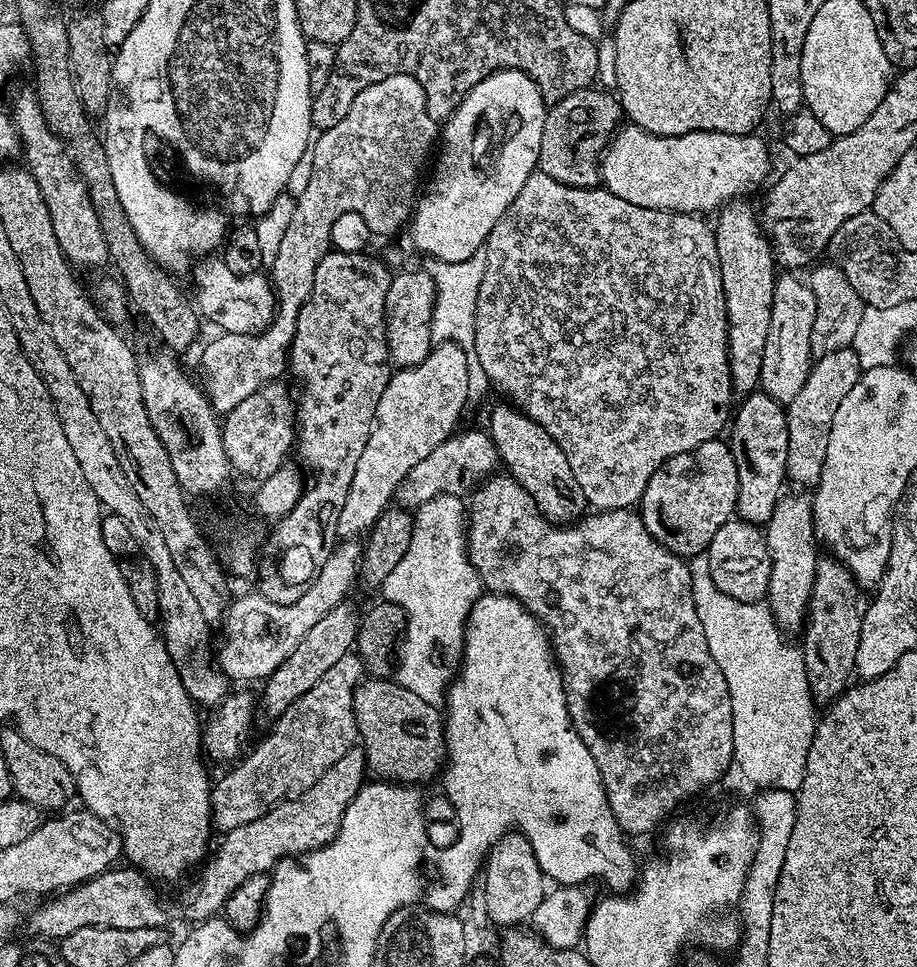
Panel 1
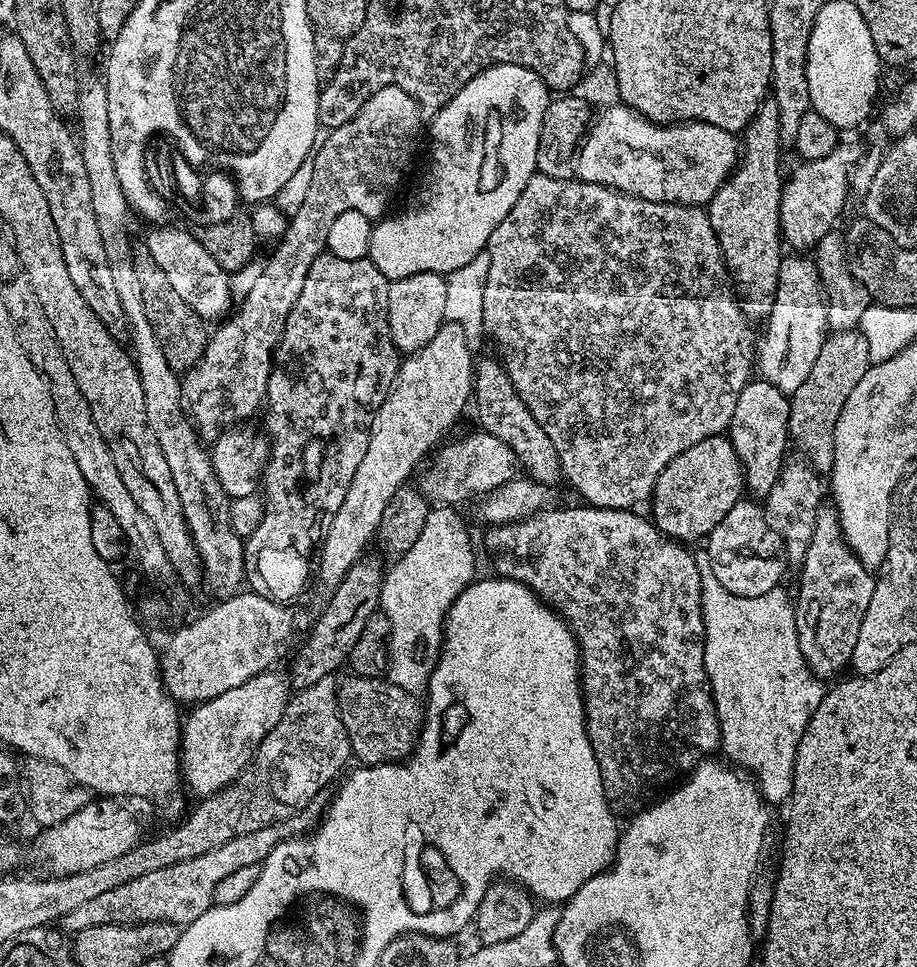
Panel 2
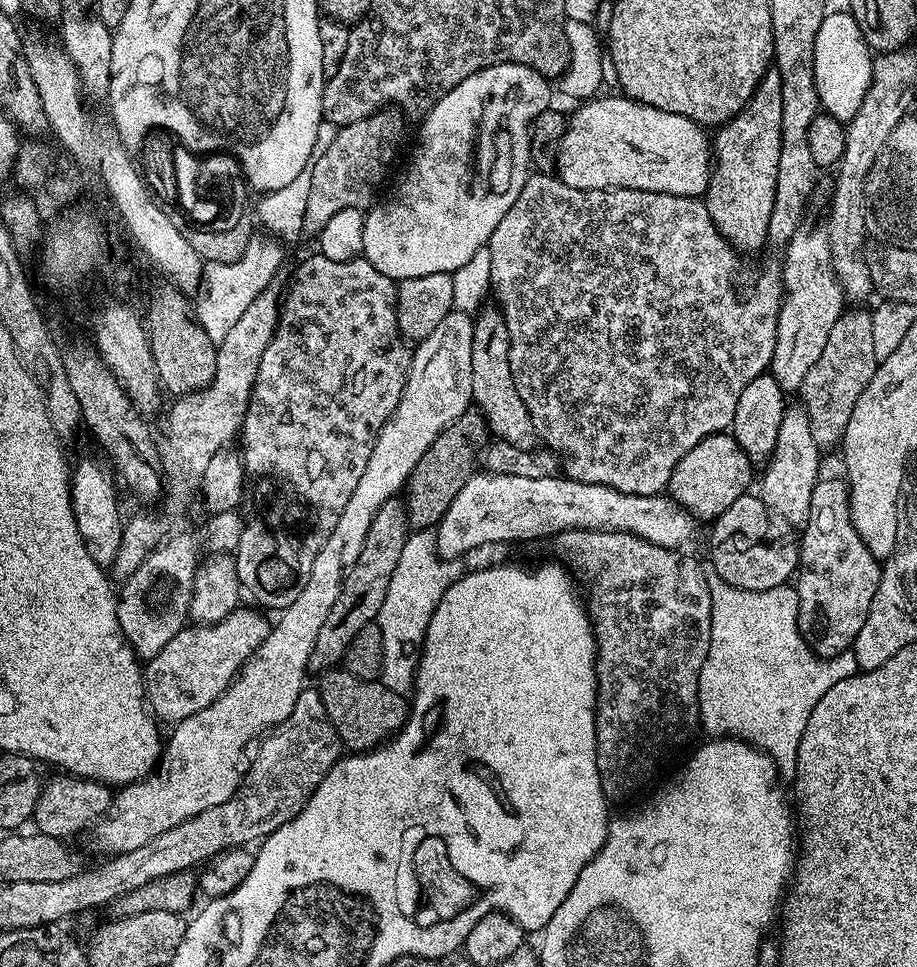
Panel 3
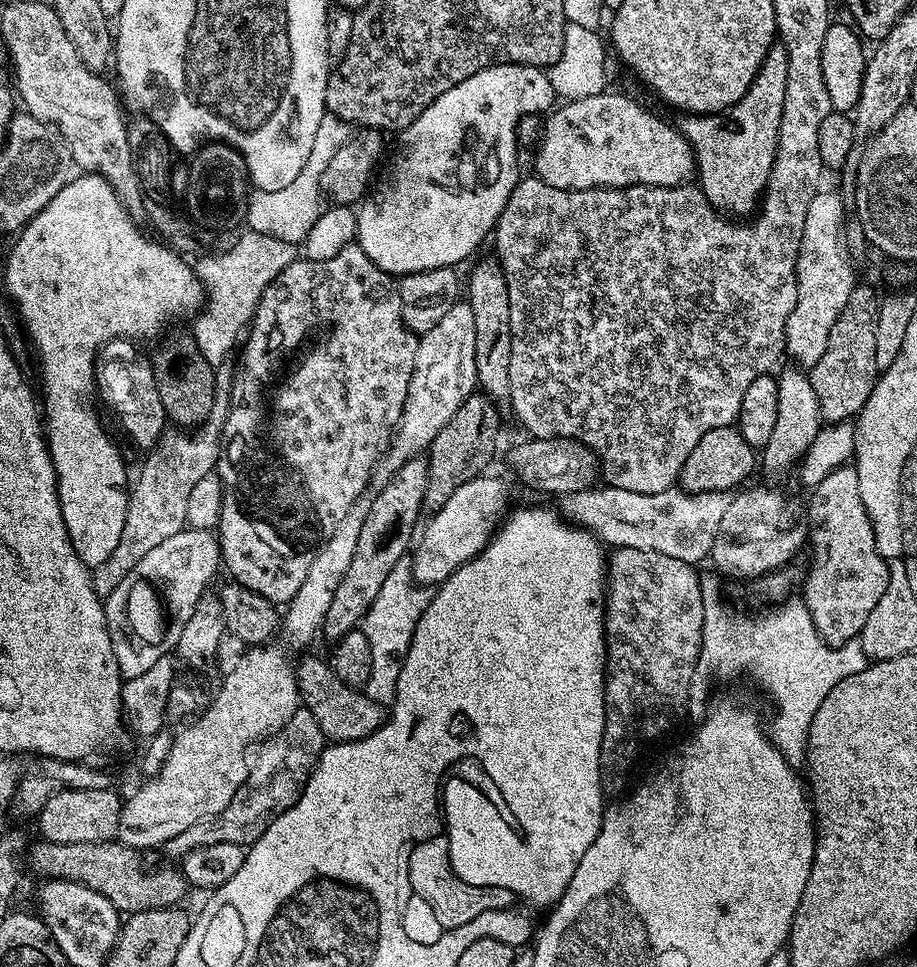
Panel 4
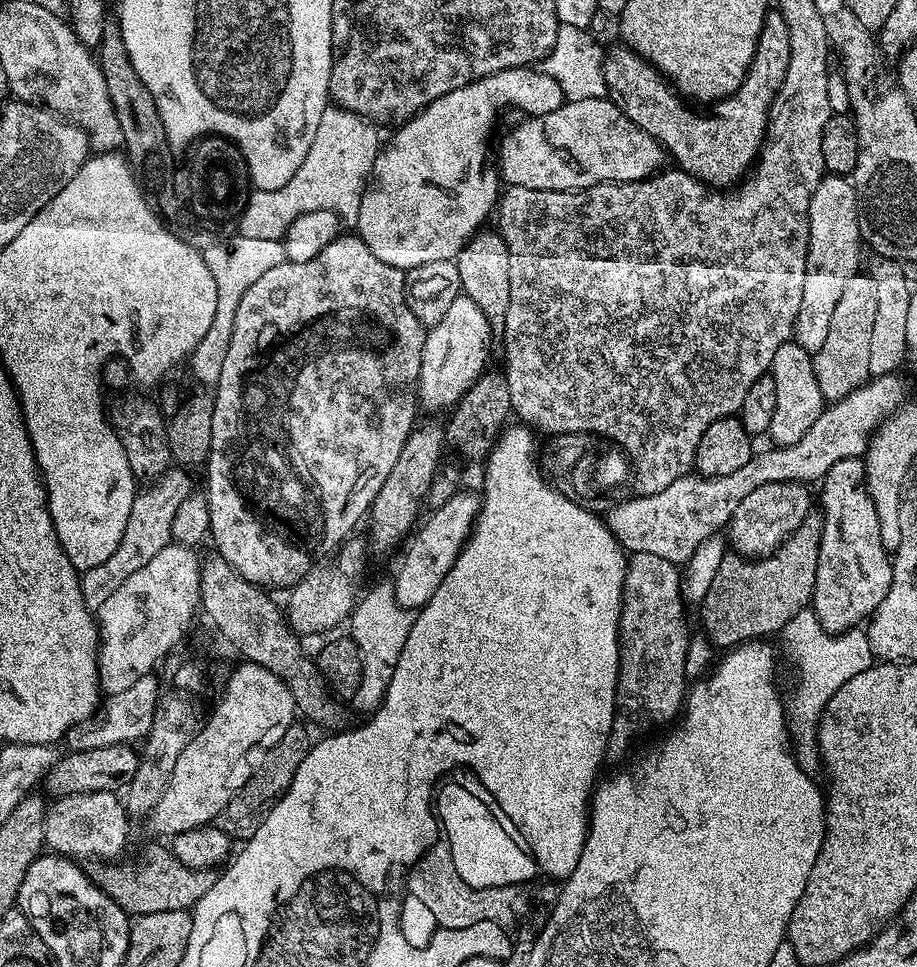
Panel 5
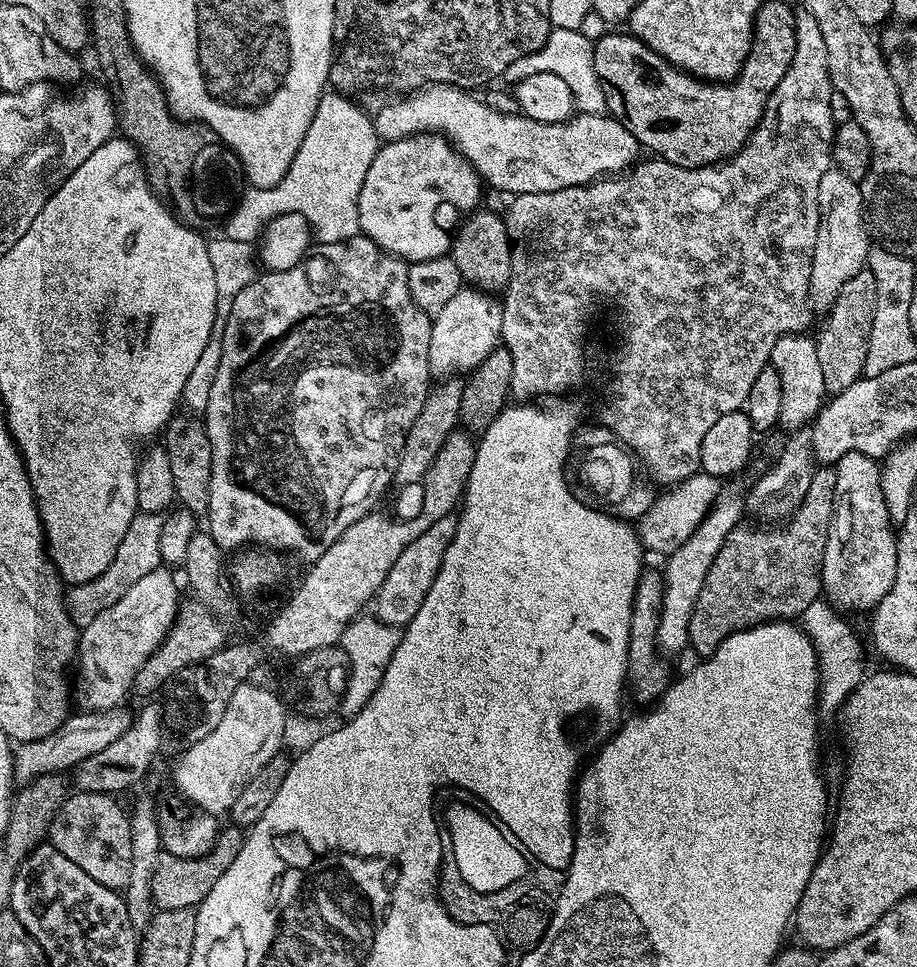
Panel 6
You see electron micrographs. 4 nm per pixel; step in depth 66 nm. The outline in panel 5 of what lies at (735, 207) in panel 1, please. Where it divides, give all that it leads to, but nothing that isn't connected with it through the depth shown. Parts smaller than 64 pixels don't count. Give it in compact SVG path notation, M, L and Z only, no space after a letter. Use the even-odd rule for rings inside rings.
M770 10L766 14L764 19L764 29L758 40L758 46L754 52L754 59L750 70L746 74L746 78L742 82L742 86L734 94L730 94L724 100L718 100L709 103L707 106L699 112L699 107L693 106L691 103L685 102L677 93L674 91L671 84L665 82L660 73L656 71L656 67L649 64L648 61L642 59L637 52L627 46L619 46L620 48L608 48L604 53L604 81L608 87L607 99L614 102L614 106L618 106L618 110L622 110L622 114L626 114L626 118L630 118L630 122L634 122L636 126L642 130L646 130L646 134L650 134L659 144L663 144L664 151L669 157L672 156L677 160L679 171L688 172L696 180L701 180L703 184L707 184L716 190L728 190L733 186L741 183L747 177L748 173L752 171L759 155L760 148L764 144L764 135L768 133L768 115L772 110L772 103L774 98L778 94L778 90L782 86L782 82L786 78L786 66L790 66L790 30L786 30L786 18L782 18L782 14L778 10Z

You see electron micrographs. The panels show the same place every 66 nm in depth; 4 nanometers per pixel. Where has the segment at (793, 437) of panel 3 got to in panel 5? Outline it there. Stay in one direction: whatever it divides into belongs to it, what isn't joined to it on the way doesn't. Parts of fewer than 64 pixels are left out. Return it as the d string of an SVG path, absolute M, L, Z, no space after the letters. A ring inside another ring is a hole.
M786 342L778 346L778 354L774 354L770 374L774 378L775 405L774 419L766 433L767 439L773 445L787 446L797 444L798 441L818 422L818 418L825 410L826 401L822 390L818 390L818 378L814 374L813 353L807 352L802 345Z

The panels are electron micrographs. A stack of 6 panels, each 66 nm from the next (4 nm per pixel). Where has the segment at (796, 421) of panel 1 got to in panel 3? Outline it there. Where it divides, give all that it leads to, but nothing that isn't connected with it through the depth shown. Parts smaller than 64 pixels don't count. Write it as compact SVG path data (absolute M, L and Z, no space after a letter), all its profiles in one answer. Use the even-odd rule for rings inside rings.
M856 306L856 308L851 312L851 310L845 310L840 313L840 317L838 318L838 322L834 322L834 326L830 330L830 338L826 338L826 347L822 350L822 354L818 357L818 362L814 362L814 366L810 366L810 374L806 374L806 378L802 382L802 386L798 389L798 396L801 396L802 399L802 407L806 410L806 414L810 418L810 434L814 434L814 442L818 445L818 447L822 450L828 450L828 448L832 448L841 443L844 438L844 431L846 430L846 422L850 422L850 414L854 410L854 402L858 402L858 398L862 394L862 390L867 386L870 382L870 378L874 378L874 374L876 373L877 359L874 354L874 322L872 321L872 312L866 310L863 312L863 307Z

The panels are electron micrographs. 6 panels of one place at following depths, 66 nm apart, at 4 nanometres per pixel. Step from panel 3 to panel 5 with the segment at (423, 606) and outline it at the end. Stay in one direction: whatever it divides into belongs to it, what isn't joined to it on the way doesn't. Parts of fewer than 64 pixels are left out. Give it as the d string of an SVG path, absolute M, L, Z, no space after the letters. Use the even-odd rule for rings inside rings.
M391 583L376 584L359 597L352 609L350 617L350 635L362 654L362 678L358 690L350 697L353 709L371 714L384 701L386 690L390 686L390 678L394 678L394 670L398 666L398 658L402 654L402 646L406 646L406 638L410 638L410 626L413 613L396 602L396 589Z

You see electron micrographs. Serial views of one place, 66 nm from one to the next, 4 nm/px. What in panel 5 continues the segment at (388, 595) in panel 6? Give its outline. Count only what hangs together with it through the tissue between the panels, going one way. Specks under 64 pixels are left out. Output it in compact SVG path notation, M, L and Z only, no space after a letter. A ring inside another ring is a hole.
M457 490L441 508L432 508L430 512L432 517L415 529L407 545L408 553L405 554L404 561L396 572L396 580L394 579L396 602L403 608L409 610L423 608L426 602L430 602L434 590L442 586L446 574L450 574L450 566L454 566L458 554L467 544L468 537L472 535L472 527L480 515L481 503L481 497L477 493L475 496L472 492Z

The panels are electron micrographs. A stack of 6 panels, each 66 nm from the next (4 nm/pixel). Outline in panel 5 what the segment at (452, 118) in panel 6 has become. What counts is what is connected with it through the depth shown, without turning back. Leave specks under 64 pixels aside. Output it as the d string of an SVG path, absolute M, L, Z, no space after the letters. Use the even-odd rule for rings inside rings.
M607 98L567 101L558 110L529 115L520 126L504 134L500 140L500 172L504 175L503 183L508 186L571 192L593 188L595 184L625 184L646 180L665 167L663 144L630 122L630 118L626 118L626 114L622 114L622 110L618 110L618 106L614 106L614 102Z

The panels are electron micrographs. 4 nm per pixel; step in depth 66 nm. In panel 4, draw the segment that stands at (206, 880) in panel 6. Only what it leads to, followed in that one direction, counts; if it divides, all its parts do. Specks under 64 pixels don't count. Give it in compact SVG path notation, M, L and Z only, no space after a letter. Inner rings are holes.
M40 838L29 847L26 853L26 864L33 868L45 881L69 880L70 882L85 884L90 890L97 891L110 900L120 914L133 912L145 912L146 910L158 910L159 908L171 908L181 903L190 885L184 879L183 871L179 867L171 868L168 864L147 864L144 861L145 853L138 848L127 848L125 844L115 839L103 840L102 842L50 842Z

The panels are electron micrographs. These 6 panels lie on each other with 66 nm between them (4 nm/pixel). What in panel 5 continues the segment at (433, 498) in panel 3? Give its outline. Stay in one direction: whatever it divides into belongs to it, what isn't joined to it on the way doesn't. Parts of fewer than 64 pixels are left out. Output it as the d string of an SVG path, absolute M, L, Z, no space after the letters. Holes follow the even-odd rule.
M485 370L480 373L480 377L462 394L462 398L451 409L452 416L444 428L444 438L449 445L452 444L468 460L483 461L492 447L500 439L500 433L504 431L509 423L508 416L512 412L510 402L510 386L506 382L503 371Z

